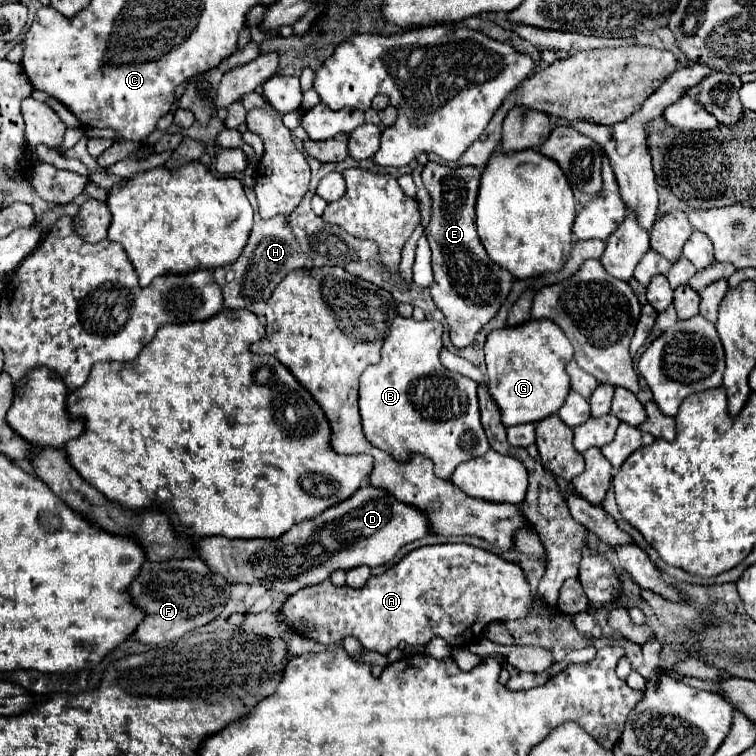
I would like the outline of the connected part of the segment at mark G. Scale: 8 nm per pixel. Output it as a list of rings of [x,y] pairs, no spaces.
[[[549,319],[523,323],[521,327],[505,327],[491,331],[485,343],[485,363],[489,373],[489,393],[501,409],[505,427],[537,423],[553,415],[565,403],[571,391],[565,365],[573,359],[573,345]]]

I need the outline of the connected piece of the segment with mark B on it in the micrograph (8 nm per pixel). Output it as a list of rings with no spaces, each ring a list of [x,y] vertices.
[[[397,315],[383,343],[381,361],[361,375],[359,409],[363,433],[371,445],[401,463],[411,455],[423,455],[435,463],[439,479],[449,479],[461,461],[485,455],[489,441],[479,419],[477,383],[441,365],[441,335],[441,323]]]

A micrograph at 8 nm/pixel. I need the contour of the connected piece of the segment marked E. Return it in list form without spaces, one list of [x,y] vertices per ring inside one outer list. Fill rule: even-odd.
[[[429,161],[423,167],[423,181],[433,197],[433,217],[425,233],[433,251],[435,277],[429,291],[447,319],[451,343],[455,347],[467,347],[473,343],[475,335],[499,313],[513,285],[513,275],[489,259],[475,229],[479,179],[481,173],[477,167],[451,169],[437,165],[435,161]]]

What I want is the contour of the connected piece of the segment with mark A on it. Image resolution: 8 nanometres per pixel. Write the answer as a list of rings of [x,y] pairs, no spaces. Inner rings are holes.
[[[445,543],[411,551],[361,589],[335,587],[331,581],[305,587],[283,603],[279,617],[301,637],[325,647],[337,647],[351,635],[369,651],[389,655],[401,641],[427,645],[433,637],[441,637],[453,647],[465,647],[473,641],[475,631],[479,637],[489,623],[525,617],[529,609],[531,589],[515,563],[465,543]]]

